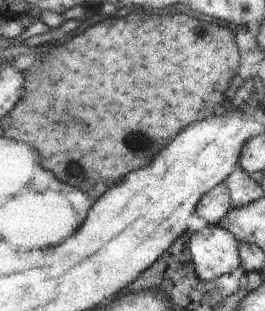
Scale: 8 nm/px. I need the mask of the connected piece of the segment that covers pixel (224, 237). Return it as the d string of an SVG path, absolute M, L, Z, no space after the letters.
M202 224L190 237L190 254L197 275L206 282L217 280L241 265L239 241L230 230Z

